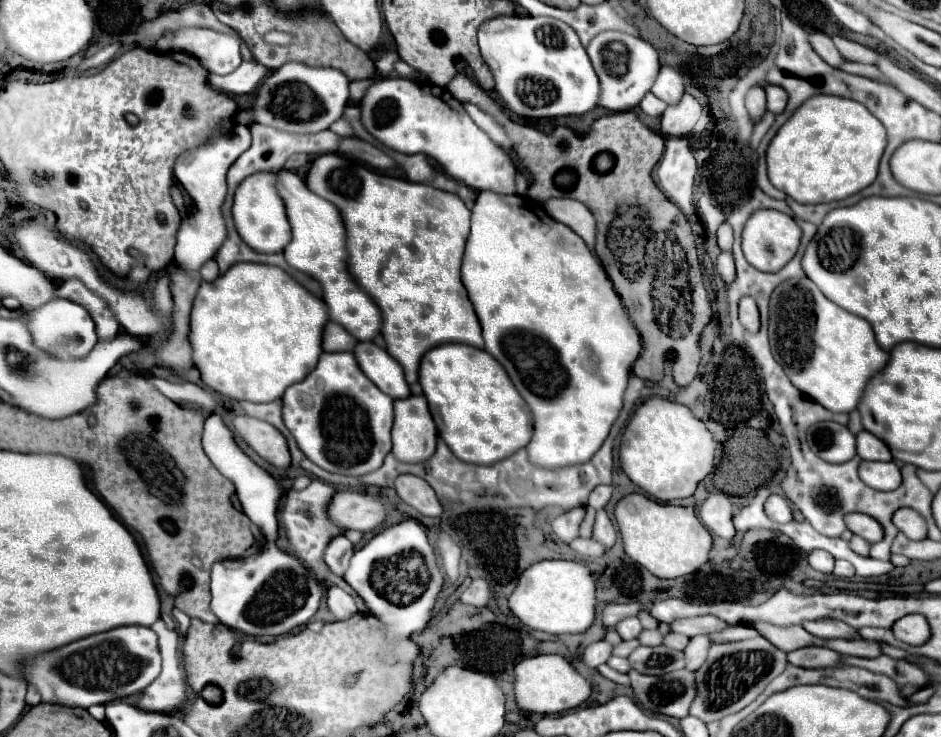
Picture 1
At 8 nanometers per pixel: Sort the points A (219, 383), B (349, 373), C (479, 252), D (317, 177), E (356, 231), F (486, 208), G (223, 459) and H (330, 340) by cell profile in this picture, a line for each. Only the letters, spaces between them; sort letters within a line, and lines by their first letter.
A
B
C F
D E
G
H

